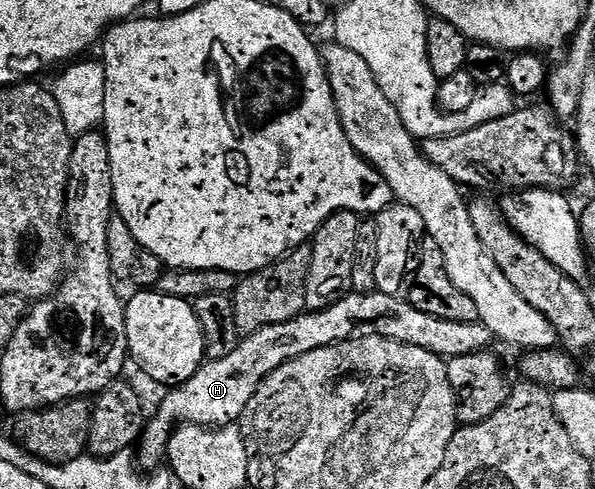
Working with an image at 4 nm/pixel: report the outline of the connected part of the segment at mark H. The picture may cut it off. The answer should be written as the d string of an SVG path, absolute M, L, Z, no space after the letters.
M377 290L373 292L354 292L353 294L347 294L342 297L342 299L337 300L335 304L332 306L328 306L324 310L320 310L319 312L308 312L303 311L302 315L297 316L296 318L292 318L288 322L280 322L279 324L273 324L272 326L264 326L260 330L256 330L248 337L239 339L239 344L229 349L224 358L220 358L219 360L211 360L207 359L205 361L206 364L197 365L194 368L194 373L192 374L192 378L188 378L188 382L184 382L183 384L171 387L169 389L170 392L166 397L162 400L162 405L158 408L158 413L155 414L154 417L151 418L150 421L145 421L144 427L140 432L140 439L137 441L136 449L138 448L138 452L136 451L136 464L139 469L142 470L154 470L159 467L157 465L161 462L163 463L164 457L166 456L166 446L170 442L170 436L174 432L175 428L179 426L197 426L200 428L209 428L211 426L230 426L235 422L241 421L243 419L246 407L248 406L248 402L252 402L252 398L256 394L256 390L260 385L262 385L267 378L269 378L275 370L277 370L280 366L284 366L290 360L295 360L296 358L300 358L304 354L308 354L312 350L320 350L324 346L332 346L333 344L339 344L340 342L344 342L345 340L353 340L360 336L379 336L384 340L391 340L392 342L398 342L400 344L407 344L408 346L416 346L420 350L428 350L432 354L436 354L437 356L443 358L449 358L452 356L463 356L464 354L470 354L472 352L484 352L487 351L491 347L492 337L489 330L482 324L478 323L477 319L467 318L465 320L444 320L442 318L438 318L436 316L432 316L430 314L424 314L420 310L416 310L413 305L410 304L409 299L402 298L402 300L397 300L399 297L397 295L388 293L388 292L379 292Z

